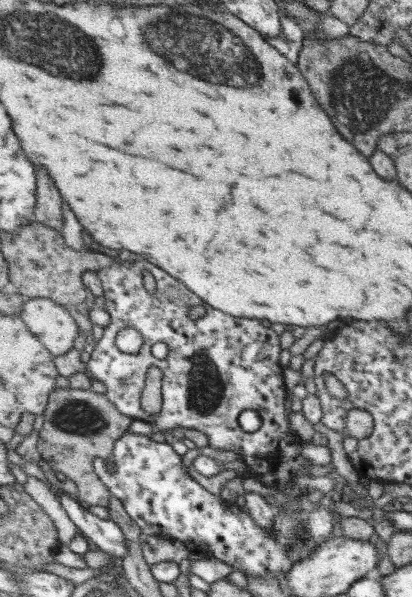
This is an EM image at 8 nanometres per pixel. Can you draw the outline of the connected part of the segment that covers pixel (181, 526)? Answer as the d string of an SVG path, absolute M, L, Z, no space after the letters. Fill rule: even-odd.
M127 432L116 443L112 459L114 472L109 472L105 460L97 458L94 463L96 474L108 486L112 495L123 501L126 511L142 528L143 533L173 541L183 540L187 546L195 544L209 557L217 558L221 562L233 566L233 570L240 570L247 578L279 578L281 574L287 577L289 570L297 562L303 562L319 546L333 538L337 516L335 516L335 507L327 506L327 502L320 501L310 504L307 503L305 494L299 495L302 509L299 512L292 509L277 510L274 532L266 532L266 530L262 530L261 525L257 525L256 519L246 506L241 507L235 501L231 503L231 501L223 500L221 496L207 490L200 482L197 482L197 479L192 478L189 469L185 468L185 464L183 464L183 456L175 452L173 446L153 442L149 436Z

